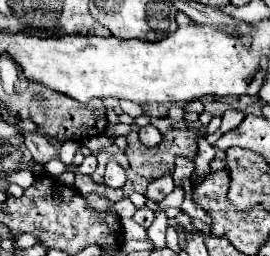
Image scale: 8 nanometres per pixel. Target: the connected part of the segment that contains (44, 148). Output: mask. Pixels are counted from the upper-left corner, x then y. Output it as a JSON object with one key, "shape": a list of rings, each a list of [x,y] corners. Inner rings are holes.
{"shape":[[[26,133],[24,143],[26,143],[26,147],[30,149],[32,159],[34,159],[38,165],[46,165],[50,159],[60,157],[58,149],[56,149],[54,145],[50,145],[50,141],[48,141],[46,135],[40,135],[40,133],[36,133],[36,135]]]}

